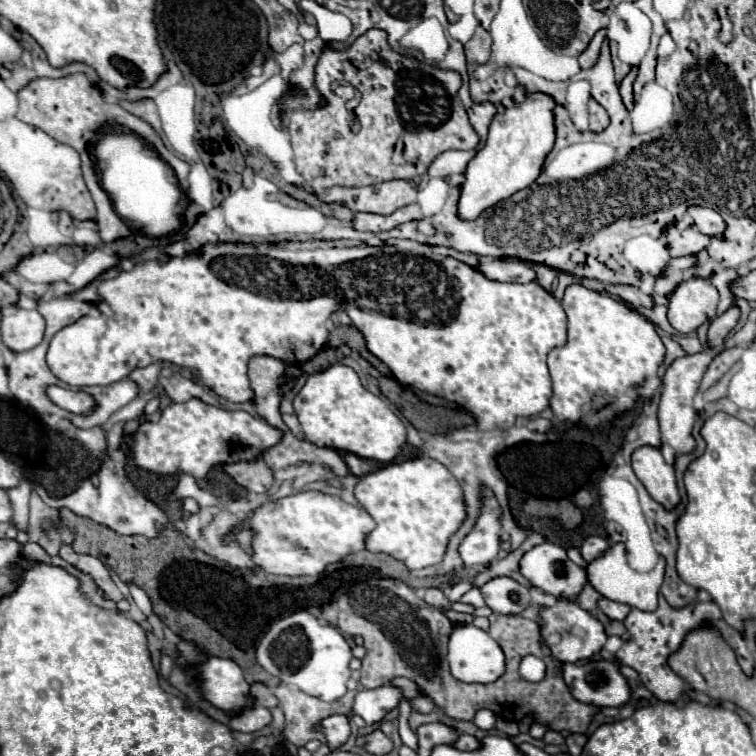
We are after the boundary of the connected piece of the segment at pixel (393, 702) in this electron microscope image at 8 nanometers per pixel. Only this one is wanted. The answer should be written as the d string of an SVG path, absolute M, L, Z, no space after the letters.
M382 685L376 689L362 689L356 699L354 699L354 707L352 713L360 715L364 721L382 721L382 717L398 707L402 699L402 689L396 685Z

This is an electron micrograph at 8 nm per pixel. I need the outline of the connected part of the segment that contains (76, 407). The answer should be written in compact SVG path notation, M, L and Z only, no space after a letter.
M48 387L48 395L56 405L72 413L88 413L94 407L94 399L90 399L90 395L82 391L74 393L74 391L66 391L60 387Z

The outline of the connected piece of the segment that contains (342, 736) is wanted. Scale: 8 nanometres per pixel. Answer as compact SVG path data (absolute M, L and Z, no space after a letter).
M332 715L322 721L322 731L326 733L330 747L340 747L350 735L348 719L344 715Z

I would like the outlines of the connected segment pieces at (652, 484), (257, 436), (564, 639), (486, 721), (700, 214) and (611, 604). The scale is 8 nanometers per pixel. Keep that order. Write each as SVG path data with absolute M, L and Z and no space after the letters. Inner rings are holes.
M644 445L632 453L632 469L636 477L644 483L654 501L664 507L674 507L680 501L674 467L668 465L658 447Z
M190 399L186 403L172 403L162 411L158 423L140 425L133 436L132 453L138 467L160 475L184 471L195 479L202 479L206 477L210 467L218 463L236 463L258 457L262 451L276 445L284 437L284 433L246 411L226 411L206 405L198 399ZM150 435L154 435L152 451L148 449Z
M556 599L554 605L542 607L538 615L538 625L544 645L548 645L552 655L562 663L576 663L580 659L590 659L604 647L608 639L604 625L572 599Z
M480 709L480 711L476 713L476 717L474 717L474 723L476 723L476 727L488 731L488 729L494 727L494 723L496 723L496 715L494 715L490 709Z
M690 205L690 207L688 207L688 215L692 217L694 225L696 225L704 235L710 235L710 237L722 235L724 223L722 223L722 217L720 217L714 209L700 207L700 205Z
M600 599L600 601L598 601L598 607L600 607L610 619L622 622L631 610L629 605L616 603L616 601L610 601L610 599Z

